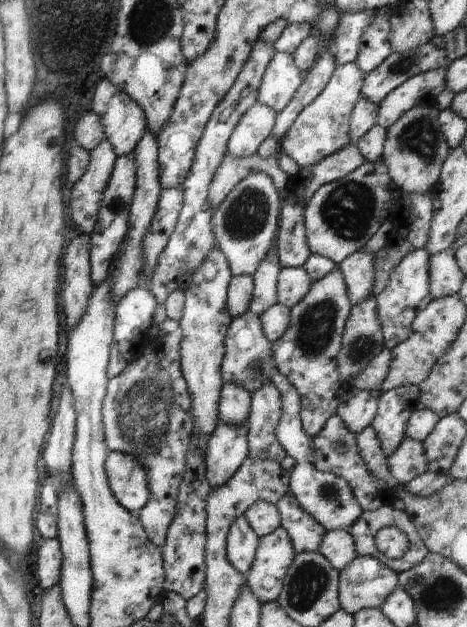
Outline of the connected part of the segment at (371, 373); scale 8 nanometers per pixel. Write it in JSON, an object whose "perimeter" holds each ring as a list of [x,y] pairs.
{"perimeter":[[[383,347],[383,350],[369,363],[367,368],[363,368],[357,376],[350,378],[348,385],[354,390],[381,392],[381,386],[387,378],[392,349]]]}

